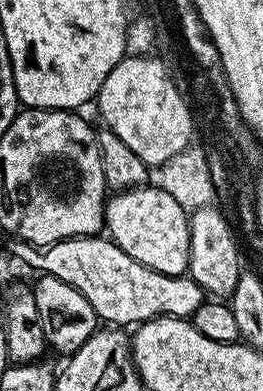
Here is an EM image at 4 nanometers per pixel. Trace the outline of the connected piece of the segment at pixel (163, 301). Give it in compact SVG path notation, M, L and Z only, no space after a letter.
M105 236L68 238L44 247L40 254L40 273L42 275L58 278L71 284L71 288L78 290L87 300L87 304L91 304L91 308L97 313L98 319L102 323L112 324L117 328L129 328L134 324L149 322L153 318L192 319L195 308L199 308L199 304L206 301L207 298L205 291L201 289L201 285L194 278L185 274L167 276L163 272L155 272L151 268L139 264L139 260L127 256L127 252L123 252L123 248L119 248Z

